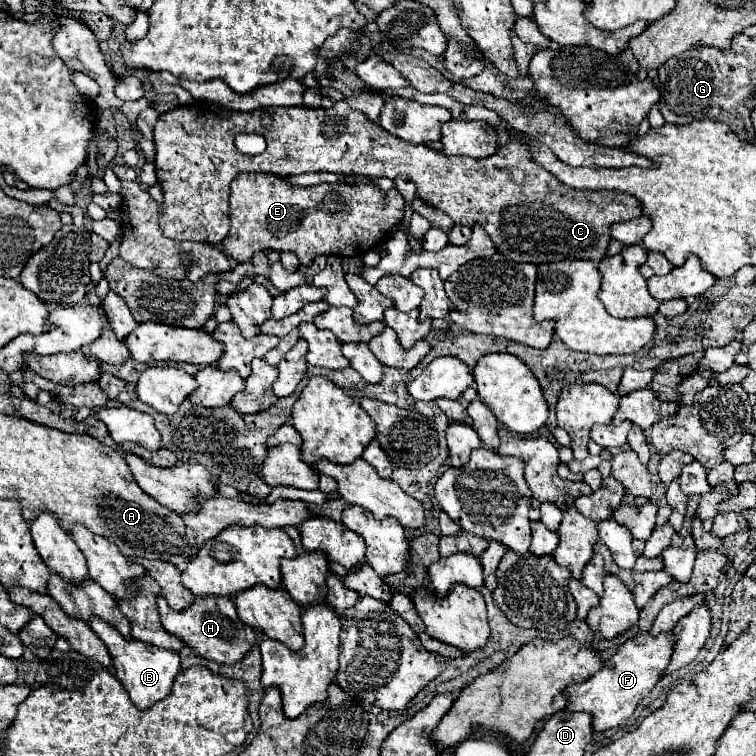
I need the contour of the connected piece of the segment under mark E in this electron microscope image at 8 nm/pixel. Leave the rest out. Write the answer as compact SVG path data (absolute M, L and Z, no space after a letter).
M244 173L240 177L236 177L232 181L232 191L230 191L230 231L226 235L226 239L222 241L222 249L224 253L234 259L236 263L242 263L242 261L248 261L254 253L258 251L268 251L268 249L274 249L274 251L292 251L300 265L310 265L314 257L318 255L338 255L338 257L362 257L366 251L370 251L372 247L376 247L378 243L386 243L390 239L390 235L394 233L396 225L404 219L404 197L400 195L400 191L394 187L390 189L388 193L380 191L374 183L368 183L368 185L348 185L348 183L320 183L320 185L310 185L310 187L296 187L292 185L288 179L284 177L274 177L272 173Z

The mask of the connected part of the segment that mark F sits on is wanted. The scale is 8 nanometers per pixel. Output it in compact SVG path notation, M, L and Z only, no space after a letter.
M640 633L632 639L628 639L626 643L622 643L618 647L618 651L608 657L600 671L594 673L592 677L588 677L584 683L574 683L574 685L568 685L566 687L566 711L584 711L584 713L590 713L592 715L592 729L594 731L608 731L612 727L618 727L622 725L636 709L636 705L646 697L650 695L652 687L658 683L658 679L662 677L662 671L666 669L666 665L670 663L670 655L672 655L672 633L660 633L660 637L652 637L650 633Z

